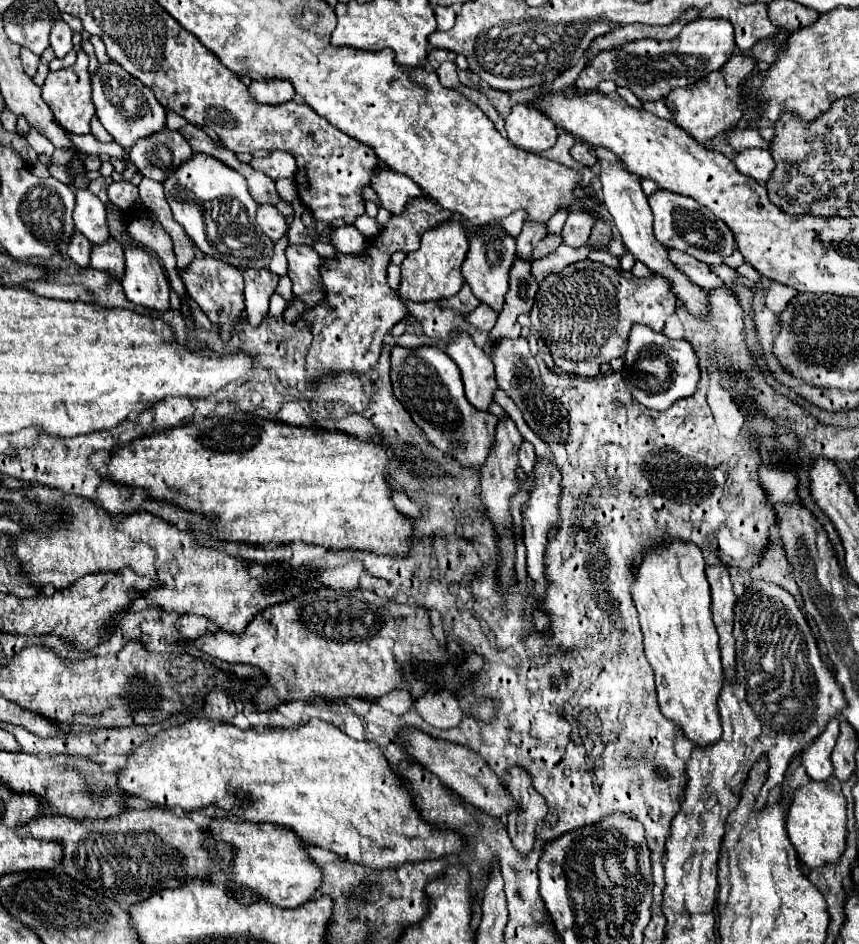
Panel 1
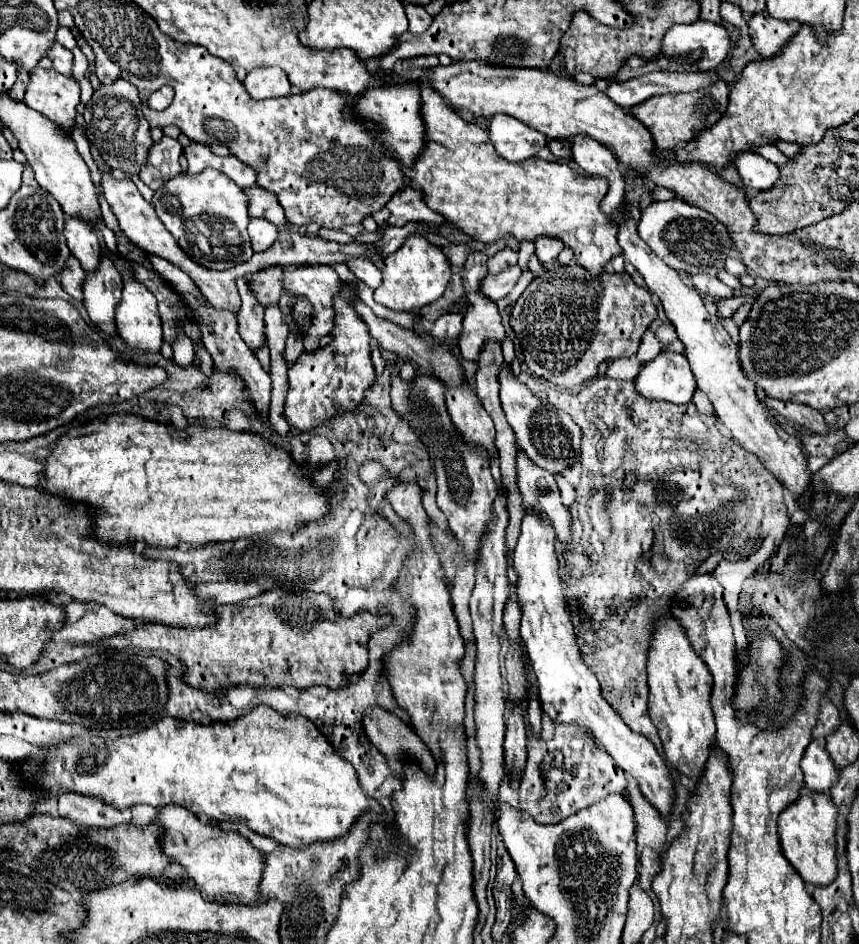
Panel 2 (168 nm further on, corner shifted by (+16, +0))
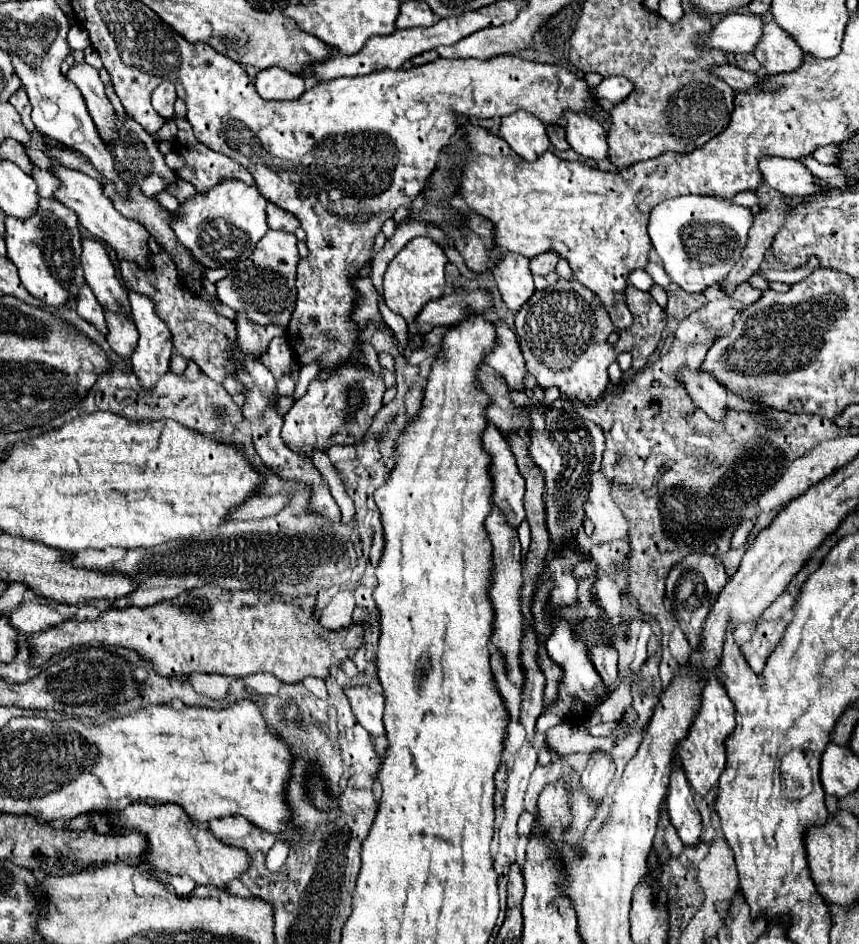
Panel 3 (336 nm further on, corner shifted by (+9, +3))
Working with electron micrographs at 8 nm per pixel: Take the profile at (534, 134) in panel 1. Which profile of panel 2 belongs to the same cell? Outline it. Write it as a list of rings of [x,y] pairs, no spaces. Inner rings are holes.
[[[496,114],[490,120],[488,136],[496,152],[508,162],[522,162],[526,158],[532,158],[548,142],[544,134],[506,114]]]

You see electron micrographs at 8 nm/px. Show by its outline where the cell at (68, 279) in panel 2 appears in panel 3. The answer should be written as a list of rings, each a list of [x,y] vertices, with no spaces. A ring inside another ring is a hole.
[[[83,285],[79,289],[79,297],[77,297],[77,313],[89,321],[91,325],[95,325],[95,329],[101,333],[101,335],[107,335],[107,323],[105,323],[105,313],[103,313],[103,307],[95,301],[91,289],[87,285]]]

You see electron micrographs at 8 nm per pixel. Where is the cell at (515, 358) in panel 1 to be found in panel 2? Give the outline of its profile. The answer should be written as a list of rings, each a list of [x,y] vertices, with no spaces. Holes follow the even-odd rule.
[[[504,362],[498,372],[498,382],[500,382],[500,402],[502,410],[508,418],[508,424],[516,432],[516,442],[518,448],[522,448],[528,458],[538,464],[540,468],[558,474],[570,464],[574,464],[580,458],[580,428],[572,422],[572,418],[554,408],[552,404],[536,398],[512,372],[512,368]]]

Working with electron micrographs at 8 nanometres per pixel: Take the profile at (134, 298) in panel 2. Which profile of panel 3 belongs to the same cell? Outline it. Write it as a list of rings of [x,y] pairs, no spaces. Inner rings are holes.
[[[129,291],[129,301],[131,301],[131,311],[133,311],[133,321],[139,331],[139,345],[135,353],[131,355],[131,371],[139,377],[139,383],[143,389],[153,389],[155,383],[163,373],[169,371],[169,359],[173,353],[173,341],[171,341],[171,331],[167,325],[157,317],[155,313],[155,303],[135,291]]]

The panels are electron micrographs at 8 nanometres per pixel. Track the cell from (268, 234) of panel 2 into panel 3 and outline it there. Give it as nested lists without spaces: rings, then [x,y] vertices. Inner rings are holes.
[[[269,229],[263,241],[259,241],[259,245],[255,247],[253,255],[245,261],[239,261],[239,265],[235,265],[227,277],[217,281],[217,297],[221,299],[221,303],[229,305],[237,313],[243,313],[257,325],[279,325],[285,329],[297,301],[295,273],[299,259],[297,237],[285,231]]]

